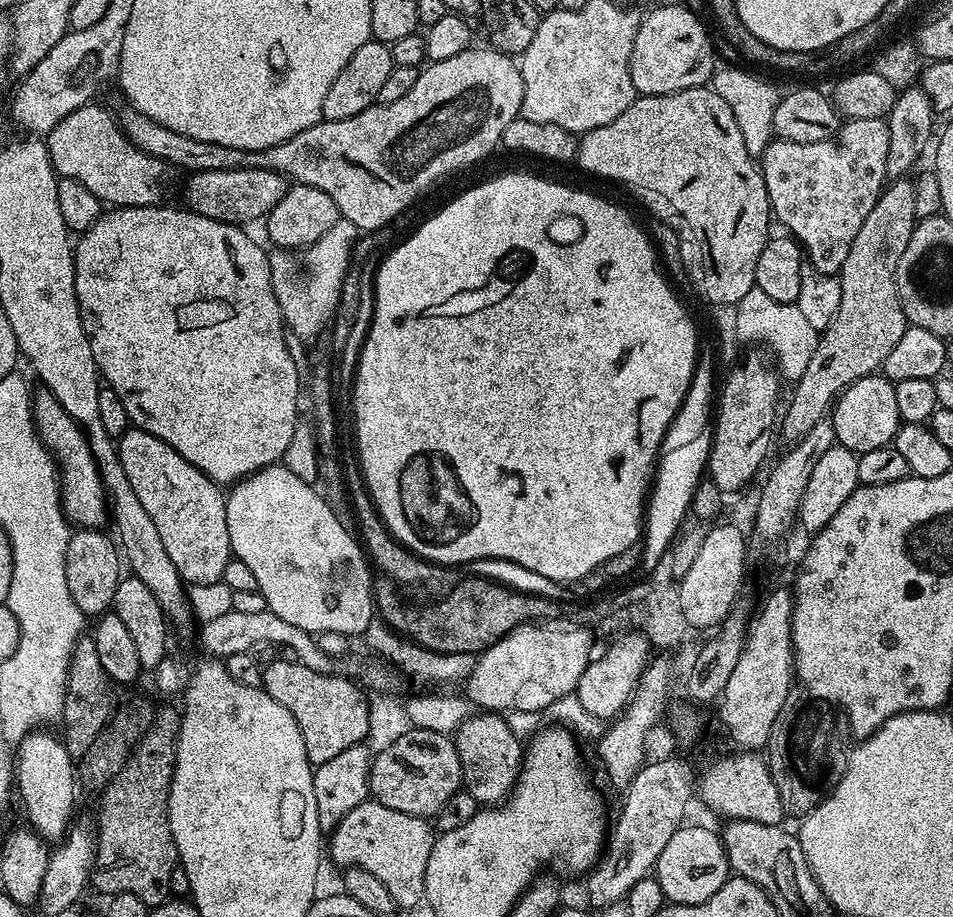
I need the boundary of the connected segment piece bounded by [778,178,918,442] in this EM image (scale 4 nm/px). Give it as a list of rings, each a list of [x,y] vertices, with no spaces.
[[[893,180],[880,193],[878,202],[870,214],[866,214],[866,222],[858,230],[858,238],[854,238],[850,246],[850,254],[846,254],[846,262],[842,262],[838,273],[841,284],[842,300],[839,303],[838,312],[830,322],[828,328],[820,332],[820,341],[814,350],[814,358],[810,358],[810,366],[802,370],[799,380],[795,381],[792,392],[792,401],[787,404],[782,412],[782,419],[778,428],[784,431],[788,442],[801,440],[819,420],[825,419],[833,407],[834,401],[844,389],[849,388],[856,380],[864,376],[871,376],[877,370],[883,369],[886,362],[886,354],[894,350],[898,338],[910,327],[902,310],[902,302],[898,298],[896,289],[896,271],[898,270],[898,258],[902,258],[902,250],[910,242],[910,234],[914,234],[914,226],[917,222],[914,214],[914,186],[912,180]]]

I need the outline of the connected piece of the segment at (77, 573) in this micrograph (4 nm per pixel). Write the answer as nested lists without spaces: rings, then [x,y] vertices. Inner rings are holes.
[[[81,527],[73,531],[68,538],[66,546],[66,558],[62,569],[62,584],[66,589],[66,595],[70,601],[71,607],[77,612],[83,612],[85,617],[96,618],[111,609],[114,602],[114,590],[118,590],[118,582],[122,578],[120,564],[122,568],[122,553],[118,547],[117,541],[111,535],[107,536],[107,531],[94,528]]]

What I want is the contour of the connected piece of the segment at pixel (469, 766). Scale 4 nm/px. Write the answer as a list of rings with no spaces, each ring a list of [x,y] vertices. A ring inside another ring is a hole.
[[[477,711],[456,729],[454,739],[460,759],[463,791],[474,794],[482,806],[495,806],[507,800],[520,777],[520,766],[524,759],[521,737],[510,730],[507,719],[499,712]]]

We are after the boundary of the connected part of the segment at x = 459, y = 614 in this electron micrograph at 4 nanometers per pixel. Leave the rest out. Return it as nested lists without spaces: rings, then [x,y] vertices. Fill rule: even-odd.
[[[380,574],[374,580],[374,608],[389,628],[395,628],[413,644],[446,654],[479,654],[518,626],[561,619],[562,604],[559,599],[518,592],[491,579],[471,579],[461,579],[451,592],[440,598],[444,600],[437,604],[432,604],[429,608],[412,606],[404,613],[399,600],[396,600],[396,585],[387,576]]]

